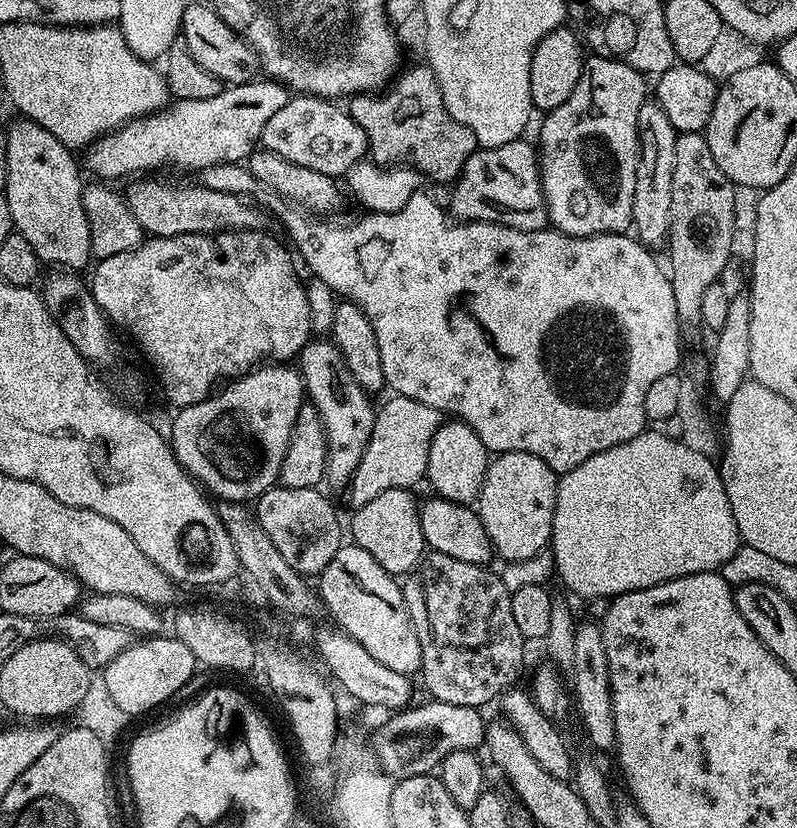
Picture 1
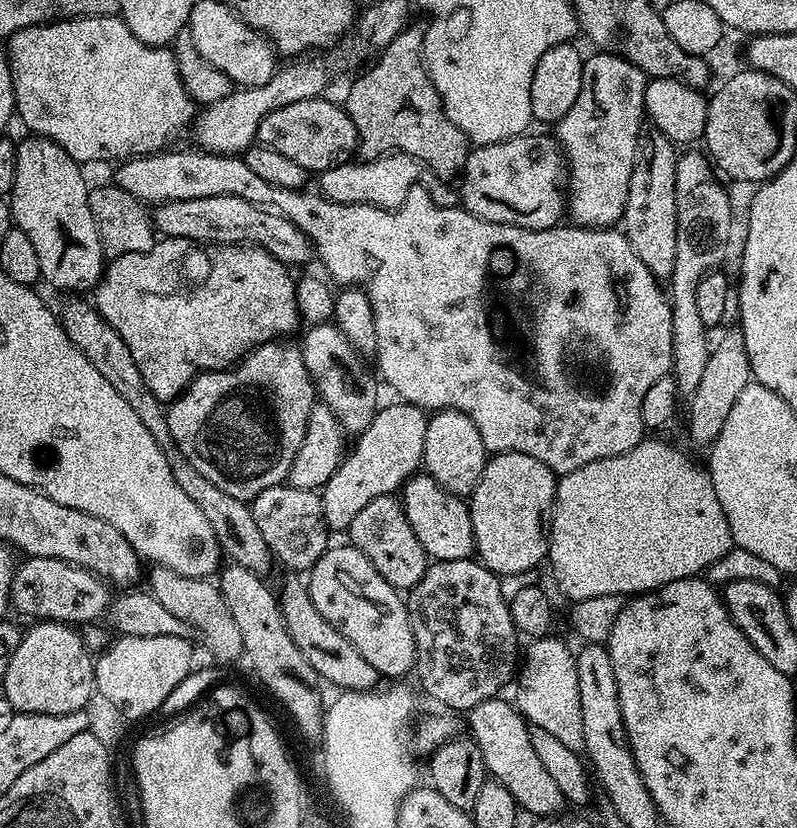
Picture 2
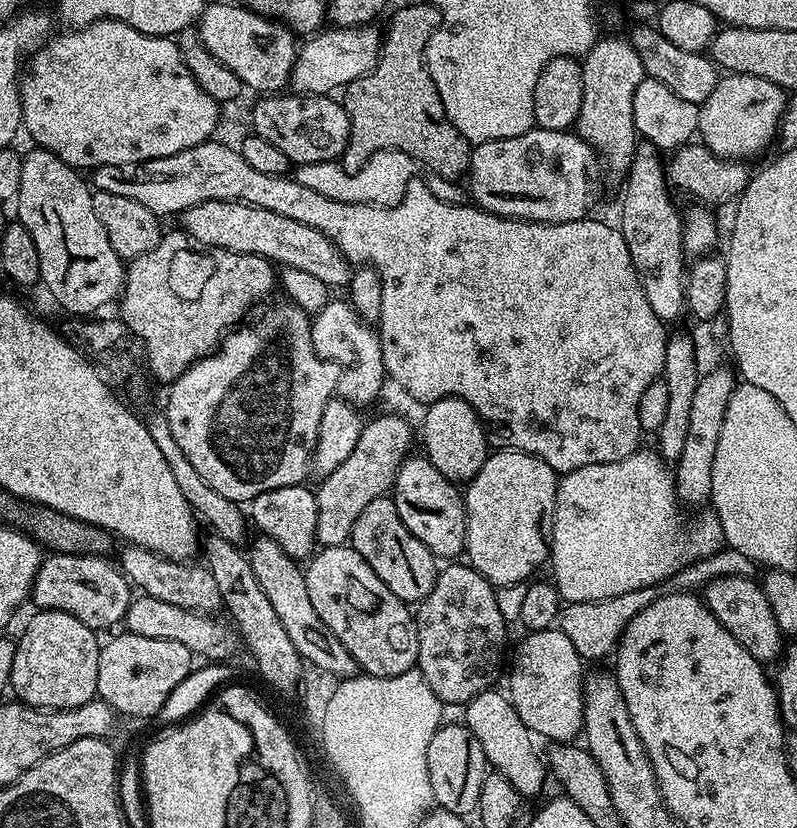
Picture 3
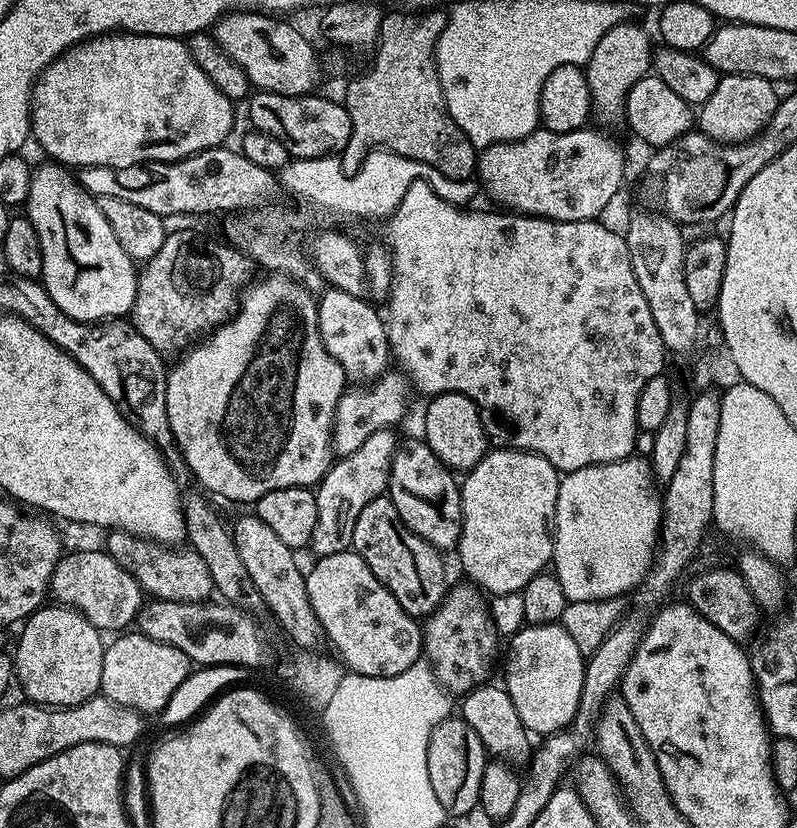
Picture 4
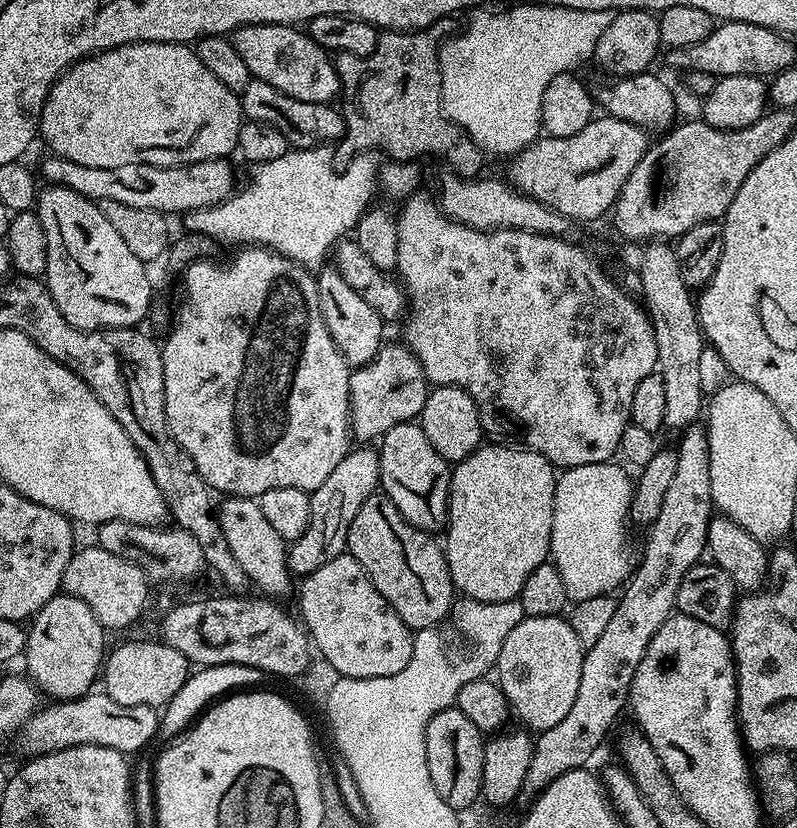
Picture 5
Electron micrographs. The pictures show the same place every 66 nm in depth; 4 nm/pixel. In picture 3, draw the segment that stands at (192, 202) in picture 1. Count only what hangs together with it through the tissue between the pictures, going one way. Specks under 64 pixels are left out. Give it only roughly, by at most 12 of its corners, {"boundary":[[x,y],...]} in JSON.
{"boundary":[[253,204],[179,213],[198,244],[262,256],[329,286],[350,262],[309,224]]}

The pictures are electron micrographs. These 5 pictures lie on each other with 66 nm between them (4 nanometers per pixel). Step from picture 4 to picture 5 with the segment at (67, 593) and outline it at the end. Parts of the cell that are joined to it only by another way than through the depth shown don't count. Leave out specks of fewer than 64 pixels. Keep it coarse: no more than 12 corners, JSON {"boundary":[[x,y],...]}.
{"boundary":[[77,547],[63,591],[106,630],[148,604],[149,578],[110,550]]}

